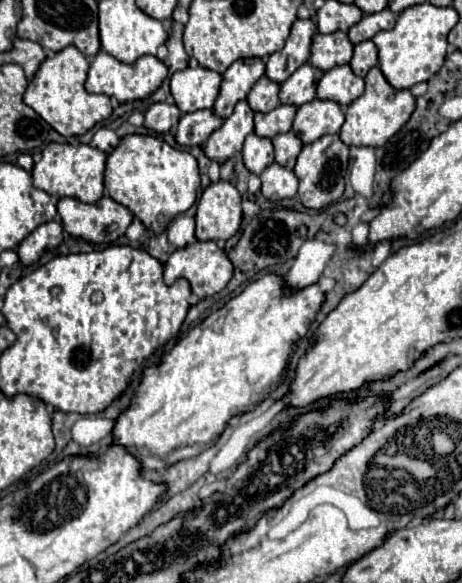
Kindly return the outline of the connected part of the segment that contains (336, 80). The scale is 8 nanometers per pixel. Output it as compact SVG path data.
M348 64L334 66L332 70L324 72L316 92L320 100L332 100L340 106L348 106L364 92L364 80L356 76Z

